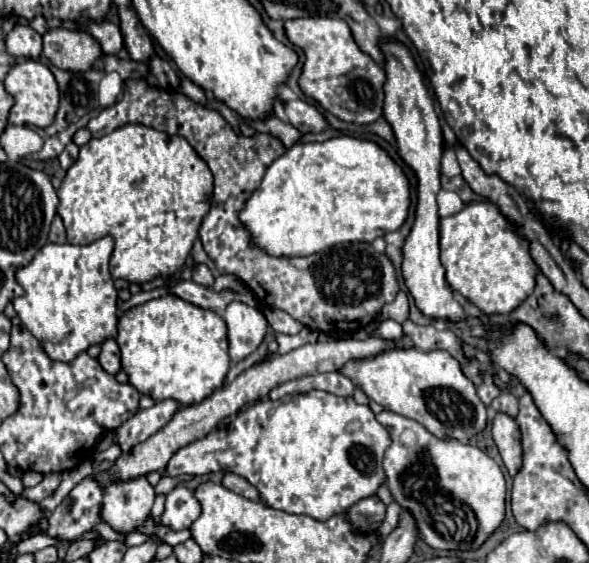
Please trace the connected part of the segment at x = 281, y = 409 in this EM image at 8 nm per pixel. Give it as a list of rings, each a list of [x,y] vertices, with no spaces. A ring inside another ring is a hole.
[[[308,391],[300,395],[286,395],[278,401],[258,401],[226,427],[212,431],[204,439],[190,443],[176,451],[162,471],[162,477],[178,475],[204,475],[212,471],[236,473],[254,485],[260,501],[272,509],[286,513],[308,515],[326,521],[332,515],[346,513],[360,499],[376,495],[380,485],[386,483],[382,457],[390,447],[392,437],[386,427],[376,421],[368,405],[358,405],[352,397],[338,397],[326,391]]]

